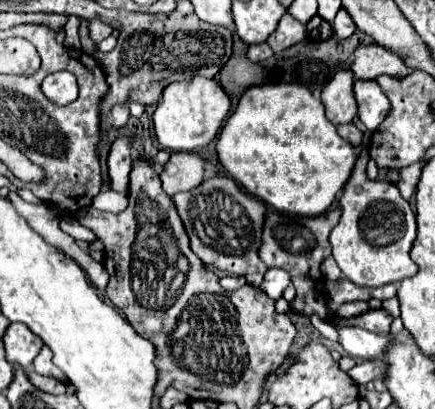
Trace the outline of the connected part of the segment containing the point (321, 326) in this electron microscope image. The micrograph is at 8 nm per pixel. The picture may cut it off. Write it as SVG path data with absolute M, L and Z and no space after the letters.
M310 317L310 322L313 323L313 327L315 327L315 329L325 337L325 339L329 339L329 341L333 341L333 343L339 343L339 339L337 339L337 329L331 327L325 319Z

